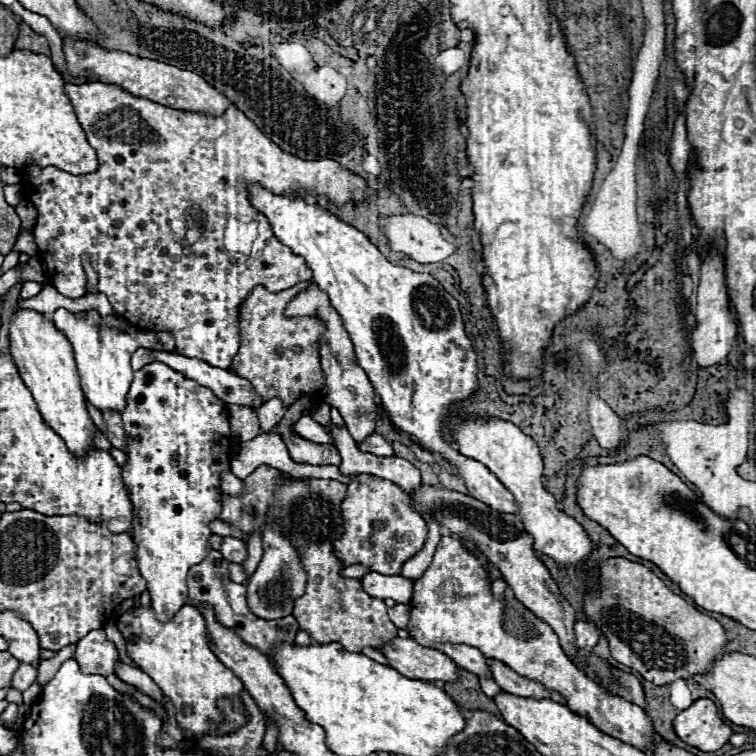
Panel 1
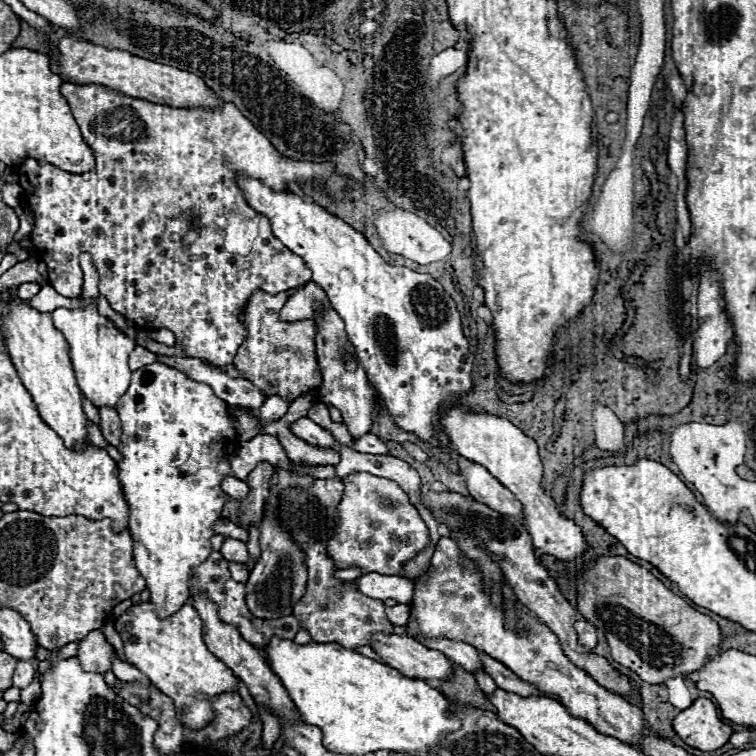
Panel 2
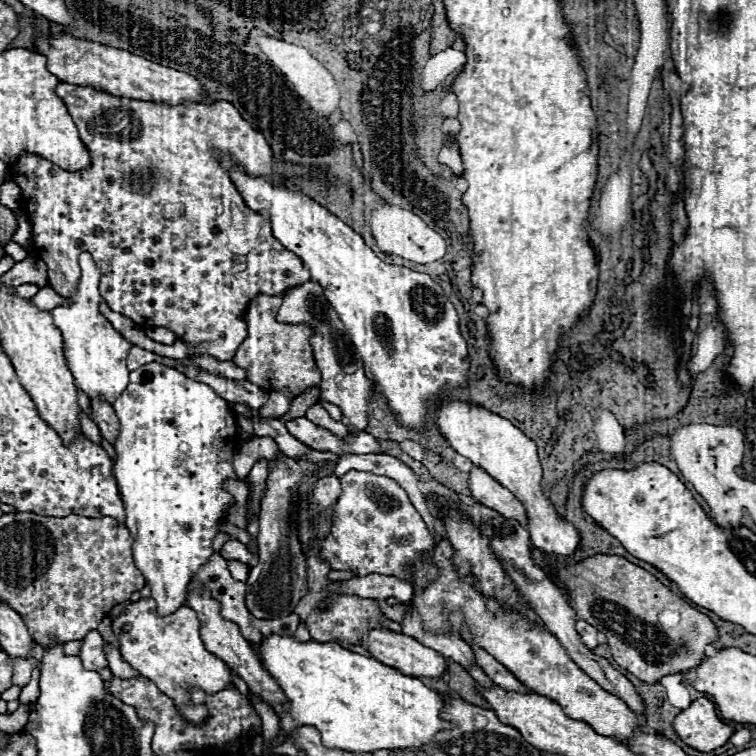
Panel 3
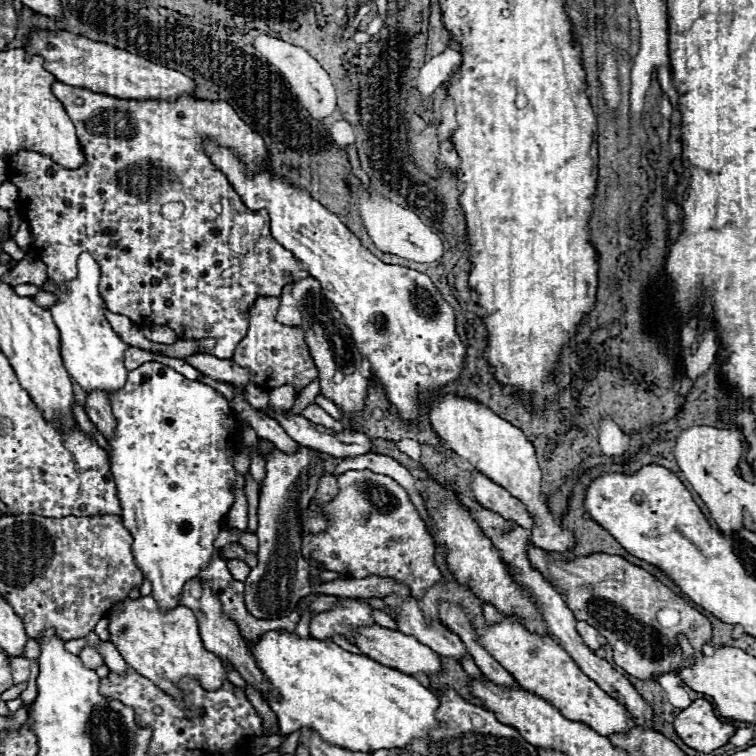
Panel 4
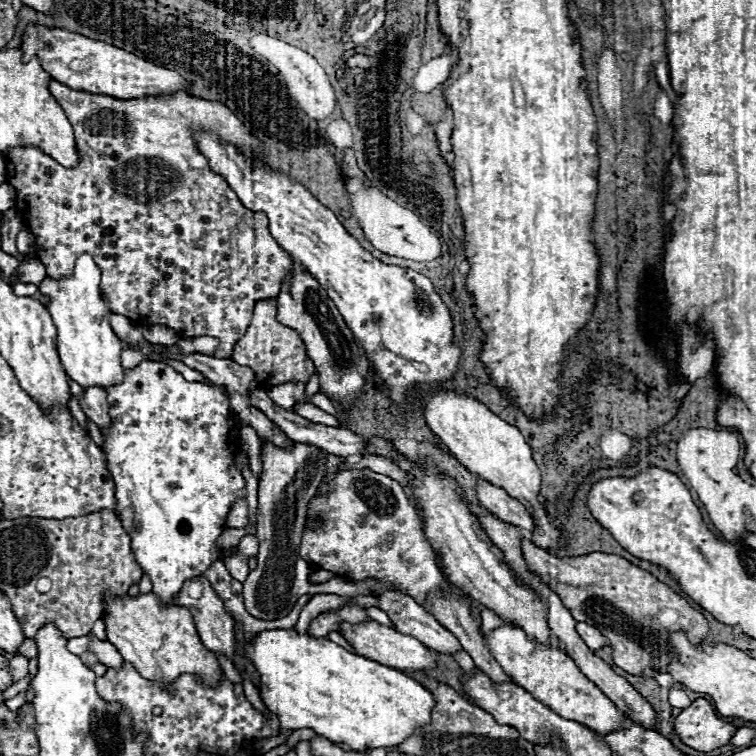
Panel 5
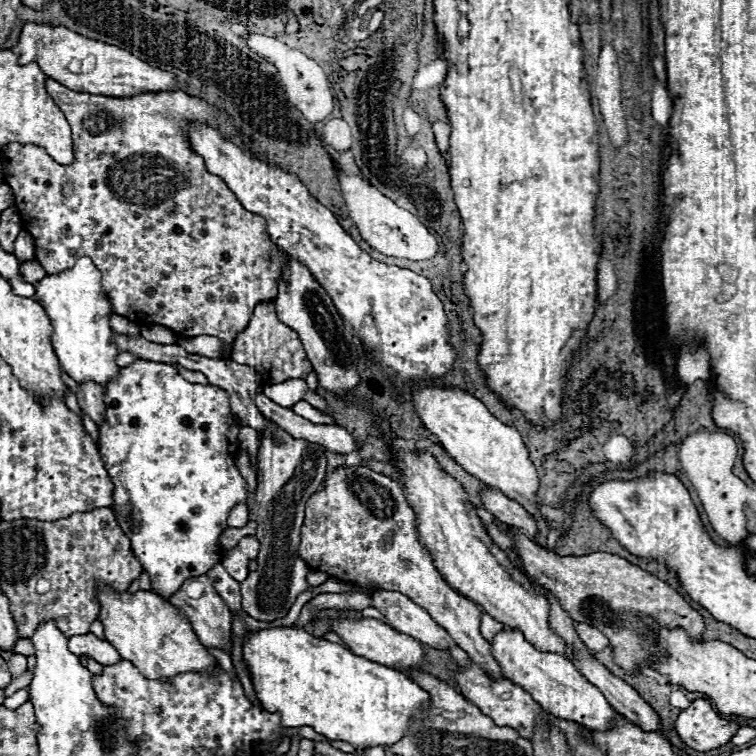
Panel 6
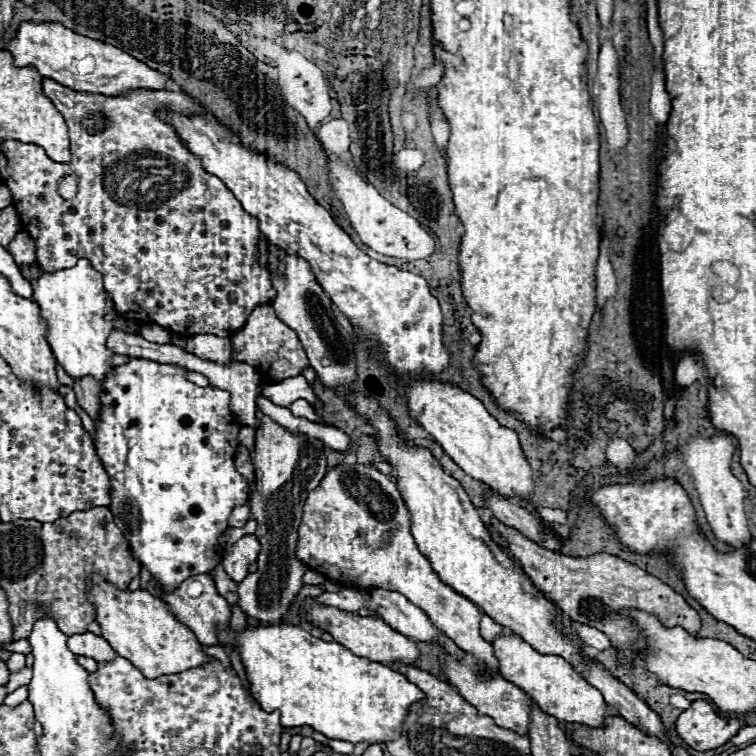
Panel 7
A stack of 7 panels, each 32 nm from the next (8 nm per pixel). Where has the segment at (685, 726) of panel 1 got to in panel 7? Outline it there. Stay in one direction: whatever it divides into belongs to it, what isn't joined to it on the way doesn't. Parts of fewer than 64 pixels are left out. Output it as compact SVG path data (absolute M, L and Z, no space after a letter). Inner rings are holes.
M696 700L688 710L684 710L676 720L676 730L680 738L694 750L714 750L726 744L738 730L744 726L744 720L720 716L712 710L706 700Z

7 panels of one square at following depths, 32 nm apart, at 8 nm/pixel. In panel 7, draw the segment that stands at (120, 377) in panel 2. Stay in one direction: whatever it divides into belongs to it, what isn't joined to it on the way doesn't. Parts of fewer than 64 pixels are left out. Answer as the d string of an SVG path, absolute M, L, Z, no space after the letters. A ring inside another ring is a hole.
M80 258L76 266L58 272L42 270L36 280L30 280L32 300L38 304L40 314L48 326L46 340L52 348L58 364L72 376L92 376L98 382L104 380L112 366L106 362L114 356L106 348L106 338L112 332L112 322L120 316L114 310L114 302L102 288L102 276L90 266L86 258Z

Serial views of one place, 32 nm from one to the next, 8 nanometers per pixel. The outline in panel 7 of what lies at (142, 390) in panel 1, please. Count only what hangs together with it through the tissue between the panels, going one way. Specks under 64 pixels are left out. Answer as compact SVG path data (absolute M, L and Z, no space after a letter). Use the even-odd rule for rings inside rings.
M130 358L126 364L116 366L110 374L106 374L106 378L100 382L100 412L98 418L94 420L94 446L96 446L96 454L102 460L106 472L110 474L110 482L112 482L112 490L110 490L110 510L114 516L114 522L118 524L118 528L122 530L122 534L126 536L126 540L130 542L132 554L150 570L150 574L158 580L158 586L166 592L174 590L182 580L196 576L196 574L206 574L210 570L214 570L224 556L224 548L220 544L220 536L224 534L224 530L228 528L228 518L232 514L232 510L236 506L242 506L248 502L250 496L250 486L248 480L236 470L234 466L234 454L238 448L238 430L240 426L234 424L234 420L230 420L230 394L226 390L218 390L218 388L200 388L196 384L192 384L186 378L186 368L178 366L178 364L160 364L160 362L152 362L152 360L142 360L142 358Z

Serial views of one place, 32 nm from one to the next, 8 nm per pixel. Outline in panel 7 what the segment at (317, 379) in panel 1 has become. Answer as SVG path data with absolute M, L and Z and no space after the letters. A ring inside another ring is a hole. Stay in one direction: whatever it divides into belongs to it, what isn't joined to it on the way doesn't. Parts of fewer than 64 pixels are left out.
M262 304L258 308L252 310L252 314L248 316L246 324L242 330L238 330L234 336L232 336L232 342L236 346L236 358L238 362L244 362L244 364L250 364L254 368L258 368L258 372L268 380L272 382L280 382L280 380L286 380L286 378L294 378L302 372L302 368L310 366L306 354L304 354L304 348L296 336L294 330L290 330L286 324L282 324L272 306L270 304Z

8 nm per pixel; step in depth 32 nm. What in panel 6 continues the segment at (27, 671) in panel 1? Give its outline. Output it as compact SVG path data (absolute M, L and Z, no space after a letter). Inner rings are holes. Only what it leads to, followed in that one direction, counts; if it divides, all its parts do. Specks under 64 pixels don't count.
M12 654L12 658L8 660L8 668L12 676L18 676L26 670L26 656L24 654Z

